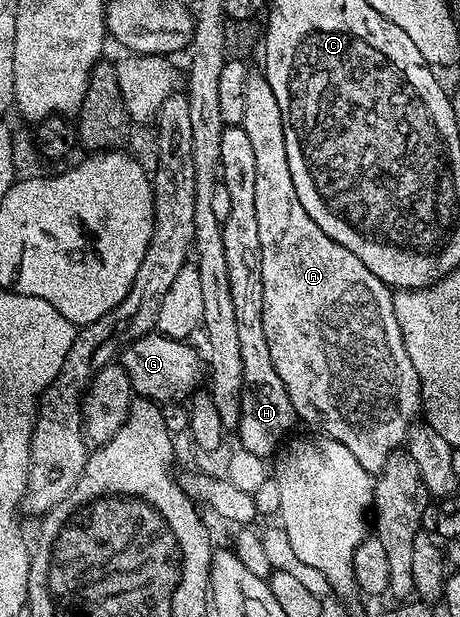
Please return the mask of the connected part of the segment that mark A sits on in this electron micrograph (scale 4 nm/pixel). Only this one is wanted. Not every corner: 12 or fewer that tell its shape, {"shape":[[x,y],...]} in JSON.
{"shape":[[248,73],[262,330],[297,417],[378,474],[422,412],[393,289],[306,214]]}

